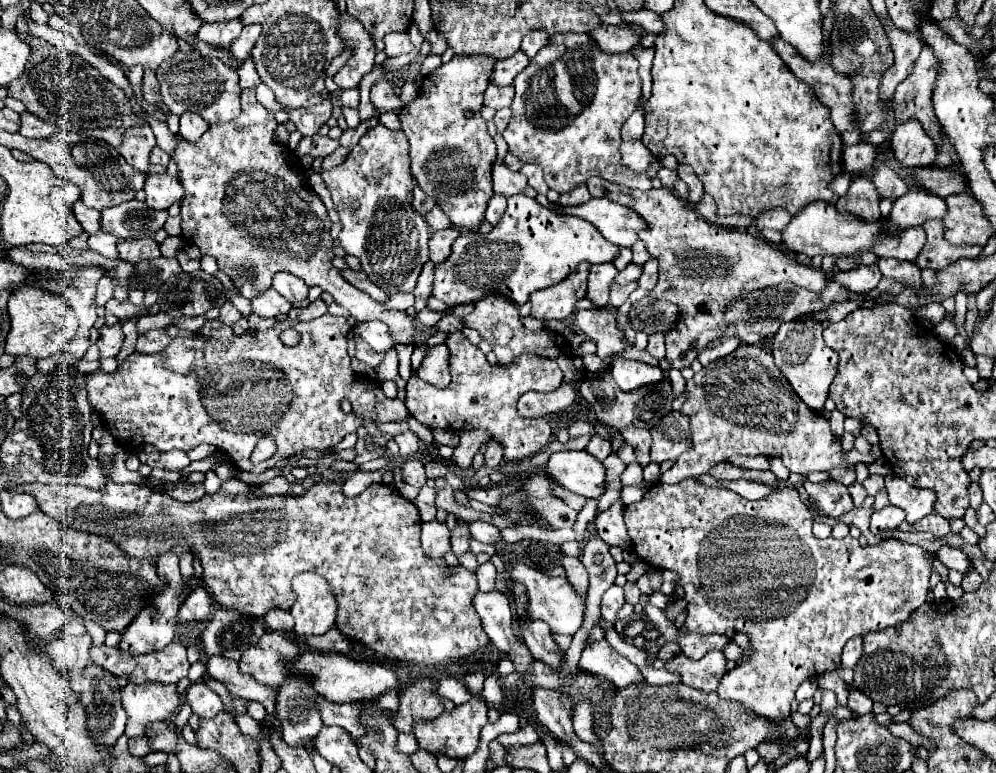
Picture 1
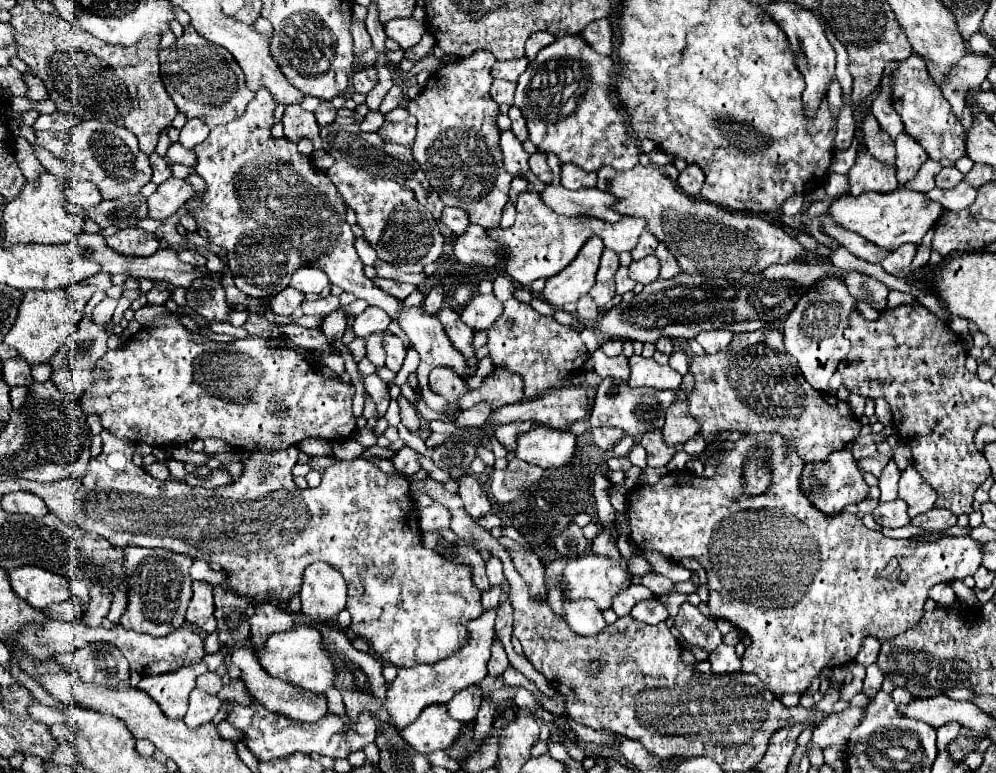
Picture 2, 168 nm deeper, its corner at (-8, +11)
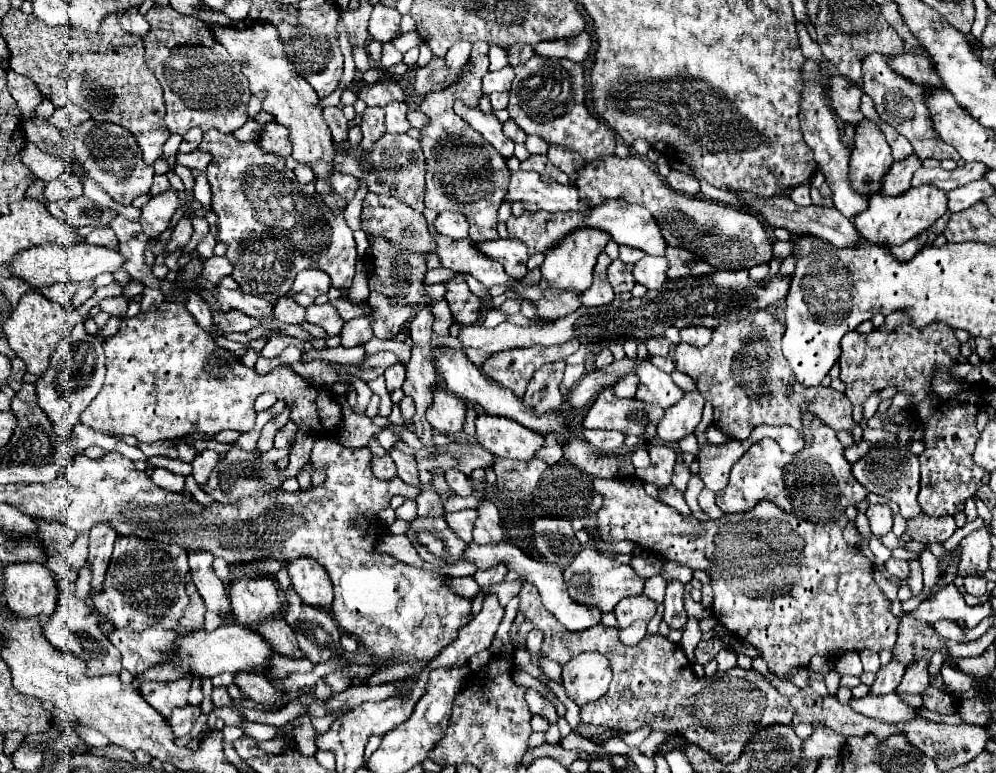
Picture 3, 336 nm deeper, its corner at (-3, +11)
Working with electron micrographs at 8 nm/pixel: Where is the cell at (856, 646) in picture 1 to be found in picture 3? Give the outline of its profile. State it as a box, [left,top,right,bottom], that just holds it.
[859,649,879,673]

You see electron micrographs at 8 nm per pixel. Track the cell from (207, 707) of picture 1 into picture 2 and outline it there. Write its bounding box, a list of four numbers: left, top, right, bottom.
[184,687,222,729]

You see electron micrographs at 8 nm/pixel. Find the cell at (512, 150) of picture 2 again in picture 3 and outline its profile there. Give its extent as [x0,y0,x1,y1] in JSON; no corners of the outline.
[455,101,515,157]

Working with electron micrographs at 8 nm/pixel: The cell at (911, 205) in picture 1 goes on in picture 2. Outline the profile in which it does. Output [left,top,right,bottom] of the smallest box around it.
[924,181,976,211]

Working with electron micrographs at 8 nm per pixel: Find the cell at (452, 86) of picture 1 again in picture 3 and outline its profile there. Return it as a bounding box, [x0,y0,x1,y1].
[421,41,509,243]

